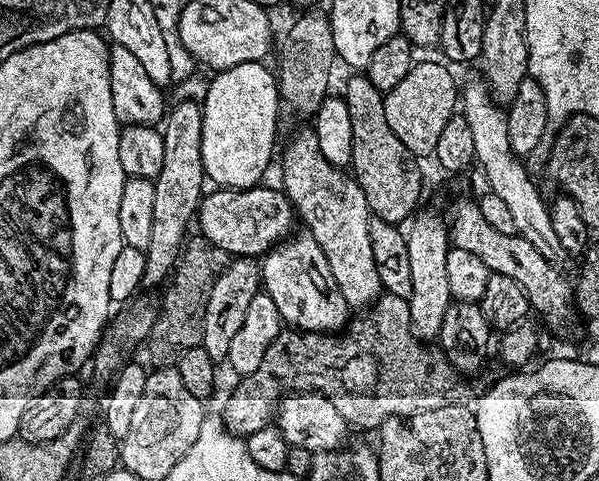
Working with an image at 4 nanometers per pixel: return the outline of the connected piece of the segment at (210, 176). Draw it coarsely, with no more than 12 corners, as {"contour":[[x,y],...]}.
{"contour":[[276,73],[212,75],[203,168],[214,187],[262,181],[277,142]]}

